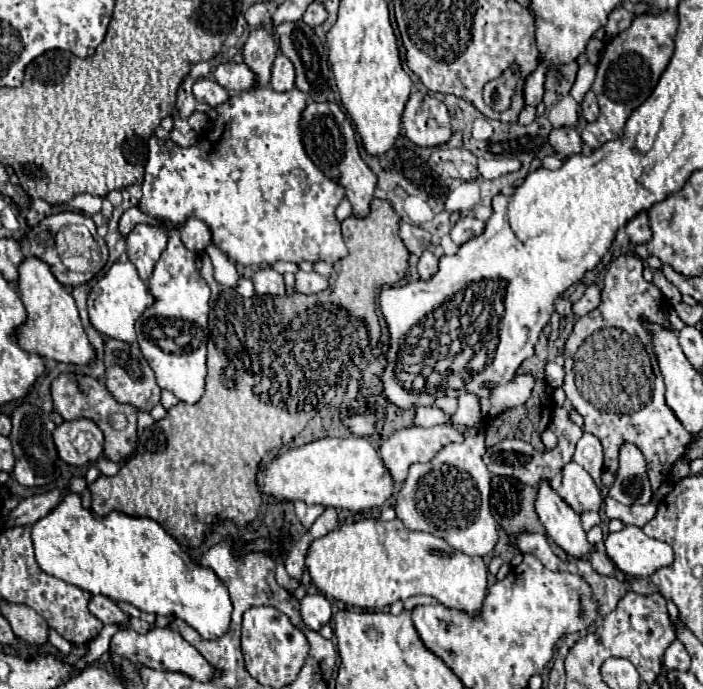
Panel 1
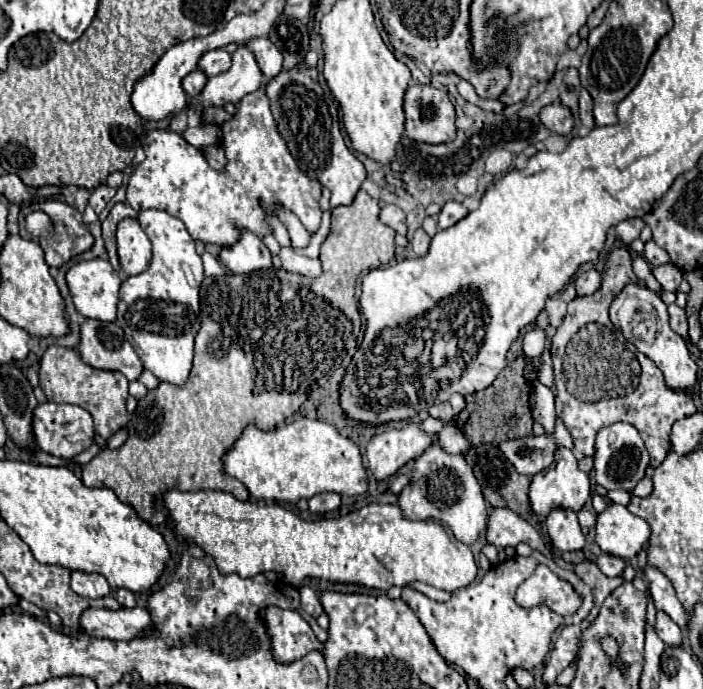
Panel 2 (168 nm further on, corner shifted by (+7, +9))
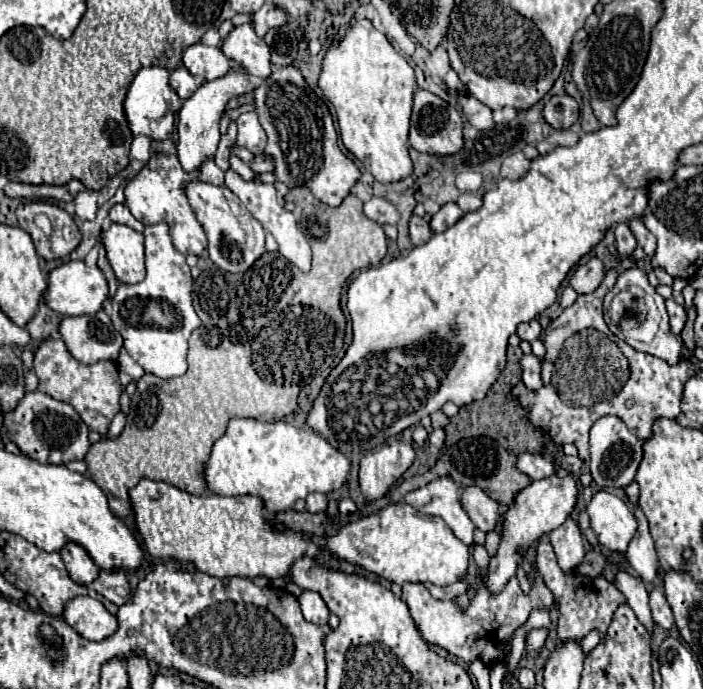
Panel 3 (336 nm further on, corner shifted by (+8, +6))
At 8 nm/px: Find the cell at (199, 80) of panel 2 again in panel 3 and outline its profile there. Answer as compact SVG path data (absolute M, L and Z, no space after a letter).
M184 66L176 68L176 70L170 74L168 82L170 82L170 88L180 96L180 100L190 98L190 94L194 94L194 90L198 88L196 80L192 78L192 74L190 74Z

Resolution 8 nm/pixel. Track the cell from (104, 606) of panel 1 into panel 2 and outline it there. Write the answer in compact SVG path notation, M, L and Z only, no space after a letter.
M79 571L71 573L71 589L77 595L89 597L89 599L101 599L111 593L109 583L107 579L103 579L103 575L83 575Z

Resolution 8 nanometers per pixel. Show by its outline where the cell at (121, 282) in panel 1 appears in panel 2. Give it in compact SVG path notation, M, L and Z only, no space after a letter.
M91 259L91 261L79 261L67 271L67 285L69 293L73 295L75 309L87 317L87 319L99 319L103 323L113 323L117 319L117 305L121 301L119 289L123 285L123 279L119 277L119 271L109 263L109 259Z

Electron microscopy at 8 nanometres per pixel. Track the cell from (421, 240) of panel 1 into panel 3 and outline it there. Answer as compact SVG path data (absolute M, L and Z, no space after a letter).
M372 198L364 204L364 214L378 224L398 224L398 210L384 198Z

